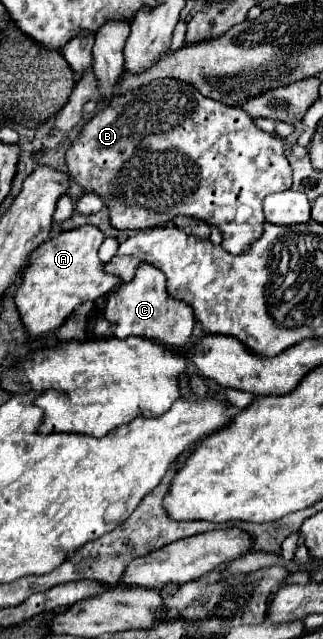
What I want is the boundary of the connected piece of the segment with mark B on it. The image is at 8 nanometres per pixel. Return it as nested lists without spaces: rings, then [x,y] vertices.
[[[174,82],[174,94],[150,94],[150,90],[138,88],[138,90],[130,90],[126,94],[116,92],[108,104],[108,108],[104,108],[98,116],[94,116],[92,120],[86,122],[82,134],[74,140],[74,144],[70,146],[68,154],[66,154],[66,168],[68,174],[72,176],[72,180],[76,184],[80,184],[86,192],[96,192],[100,194],[100,198],[106,200],[106,206],[110,210],[110,222],[116,230],[124,230],[124,232],[138,232],[138,230],[148,230],[150,226],[160,226],[164,222],[168,222],[174,216],[190,216],[190,218],[198,218],[210,226],[220,228],[222,232],[222,248],[226,248],[230,254],[244,254],[244,250],[248,250],[258,238],[260,232],[264,230],[264,212],[262,212],[262,202],[268,194],[274,192],[284,192],[290,188],[292,184],[292,168],[284,156],[286,150],[286,142],[274,134],[262,132],[260,128],[256,128],[252,124],[252,118],[248,118],[248,114],[240,108],[232,108],[232,106],[224,106],[222,102],[204,98],[200,92],[192,90],[190,86],[184,88],[180,82]]]

